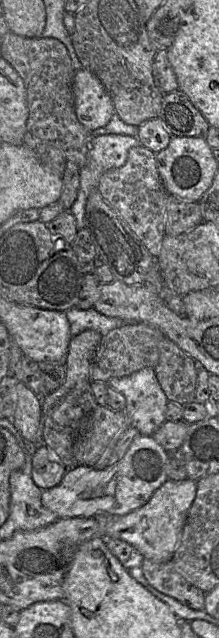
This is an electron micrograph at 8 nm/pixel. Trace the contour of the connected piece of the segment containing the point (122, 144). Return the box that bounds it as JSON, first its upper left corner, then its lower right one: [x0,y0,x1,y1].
[70,134,140,230]

